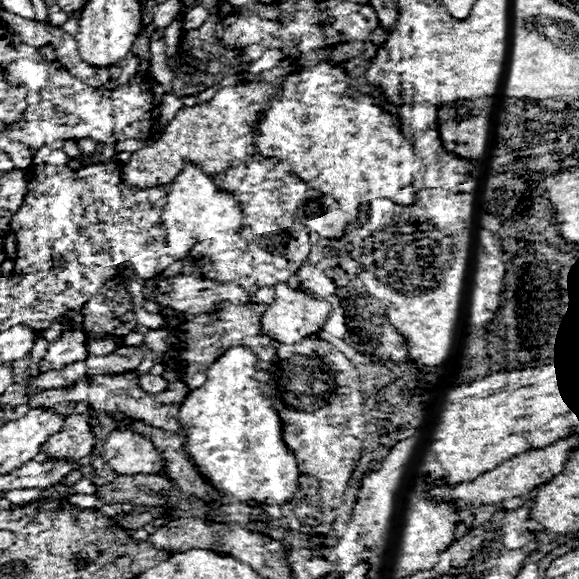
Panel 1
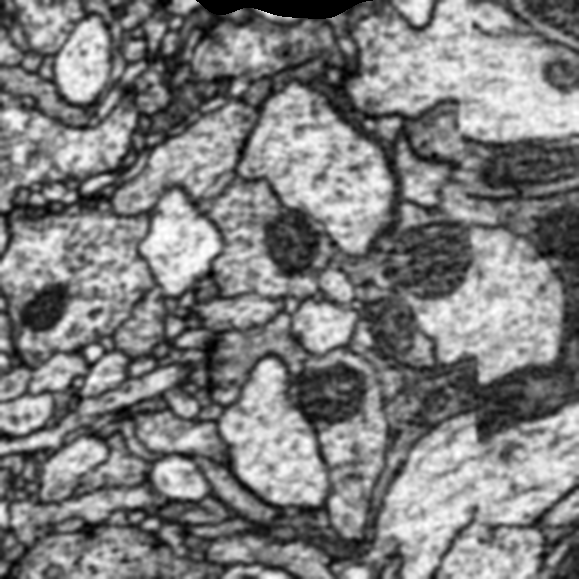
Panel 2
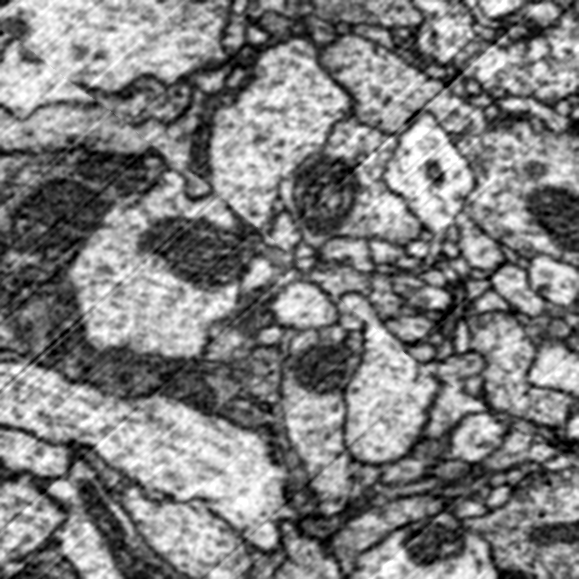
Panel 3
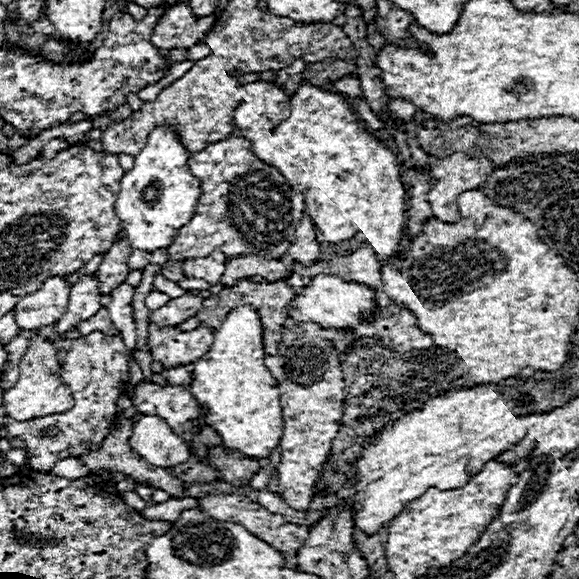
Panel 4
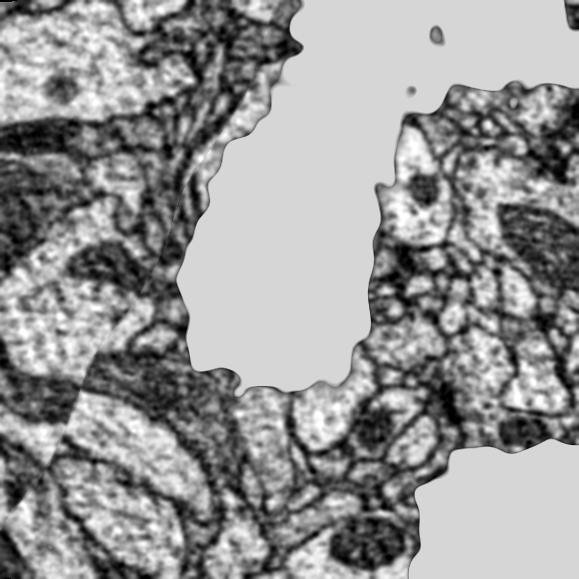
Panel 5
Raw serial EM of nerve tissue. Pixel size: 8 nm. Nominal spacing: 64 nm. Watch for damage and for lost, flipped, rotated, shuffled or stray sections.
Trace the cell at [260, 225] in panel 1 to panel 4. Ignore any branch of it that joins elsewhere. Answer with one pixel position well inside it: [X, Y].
[245, 207]

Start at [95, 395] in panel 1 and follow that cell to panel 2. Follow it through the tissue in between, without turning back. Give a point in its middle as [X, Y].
[164, 432]

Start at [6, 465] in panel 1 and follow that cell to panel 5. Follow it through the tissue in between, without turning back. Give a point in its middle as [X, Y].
[539, 388]

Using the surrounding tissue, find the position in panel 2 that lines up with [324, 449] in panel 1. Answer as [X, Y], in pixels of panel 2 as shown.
[352, 455]

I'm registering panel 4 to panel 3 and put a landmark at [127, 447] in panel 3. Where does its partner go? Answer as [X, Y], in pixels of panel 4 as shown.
[500, 430]

